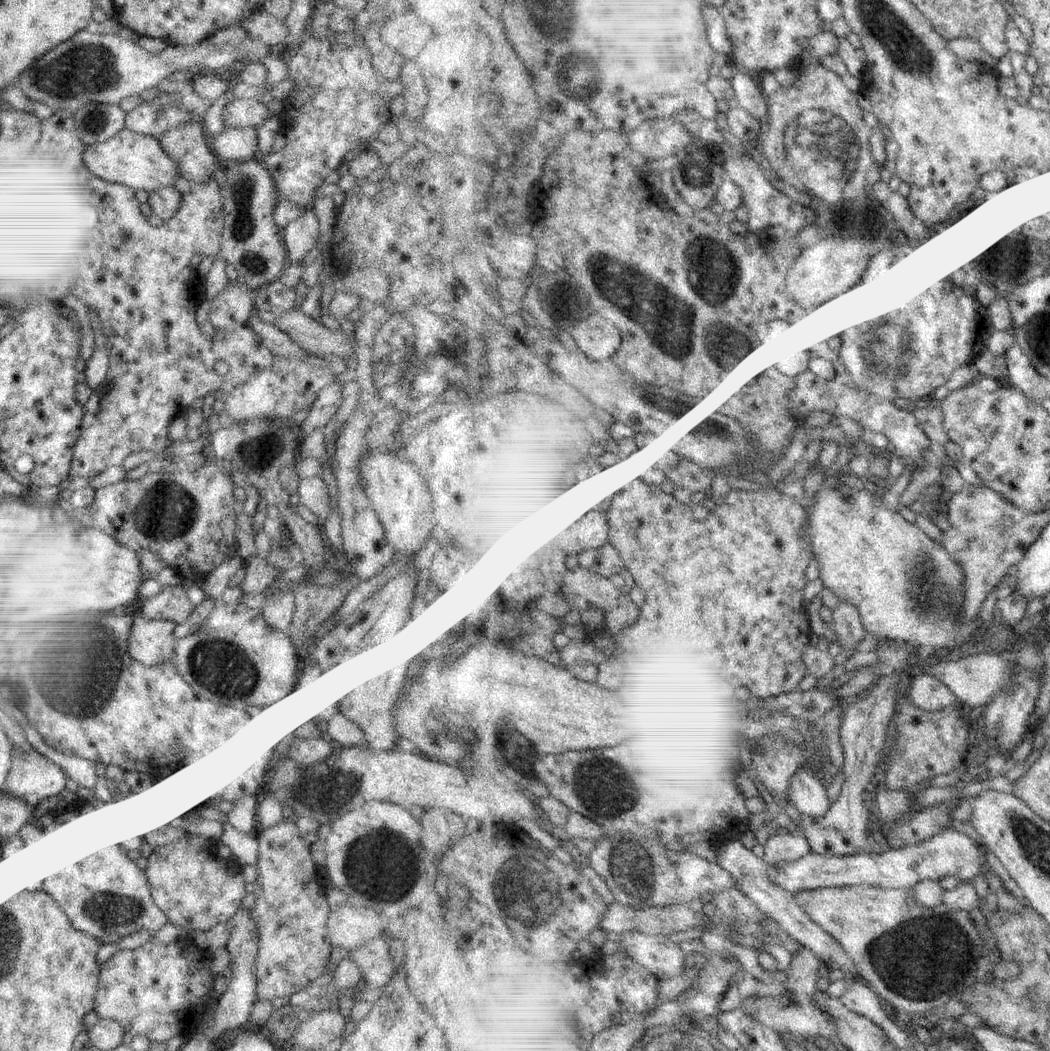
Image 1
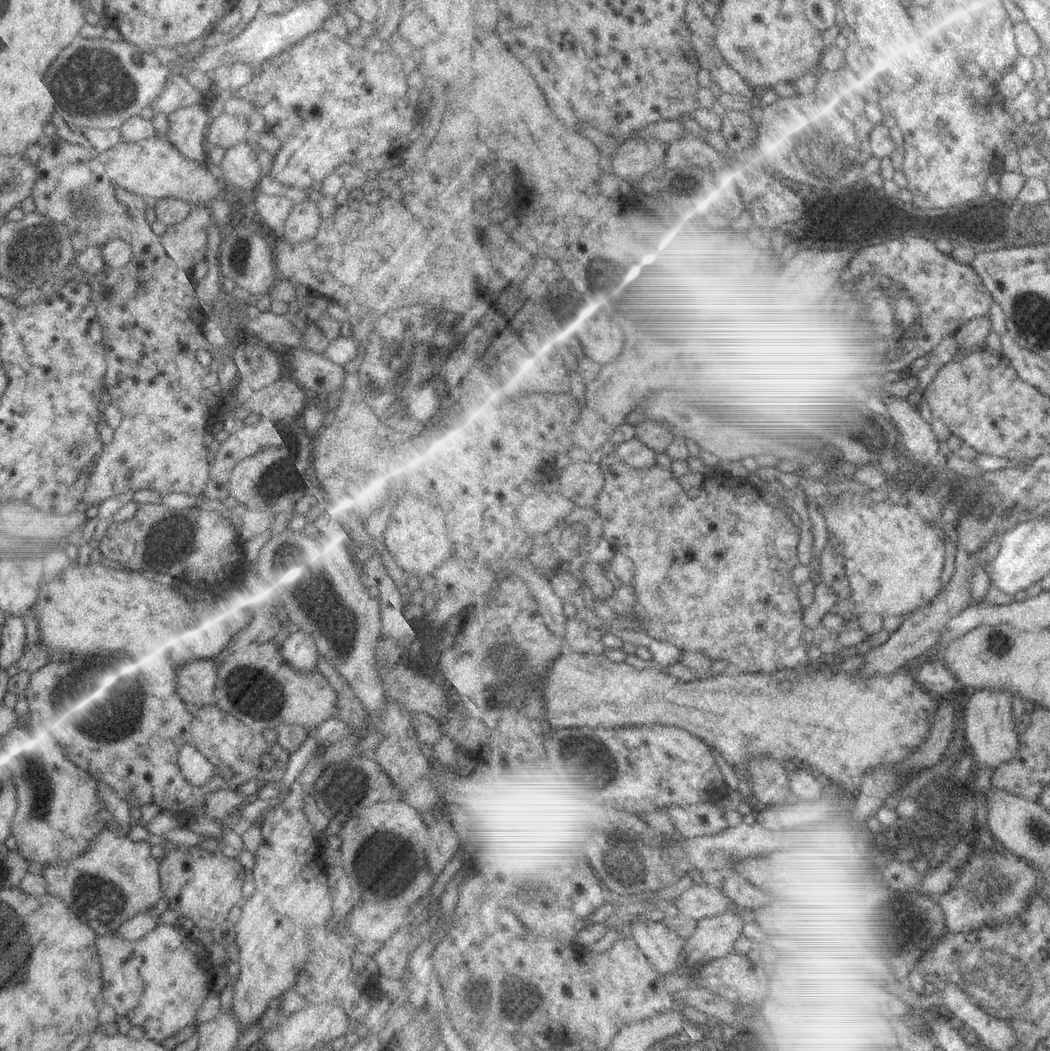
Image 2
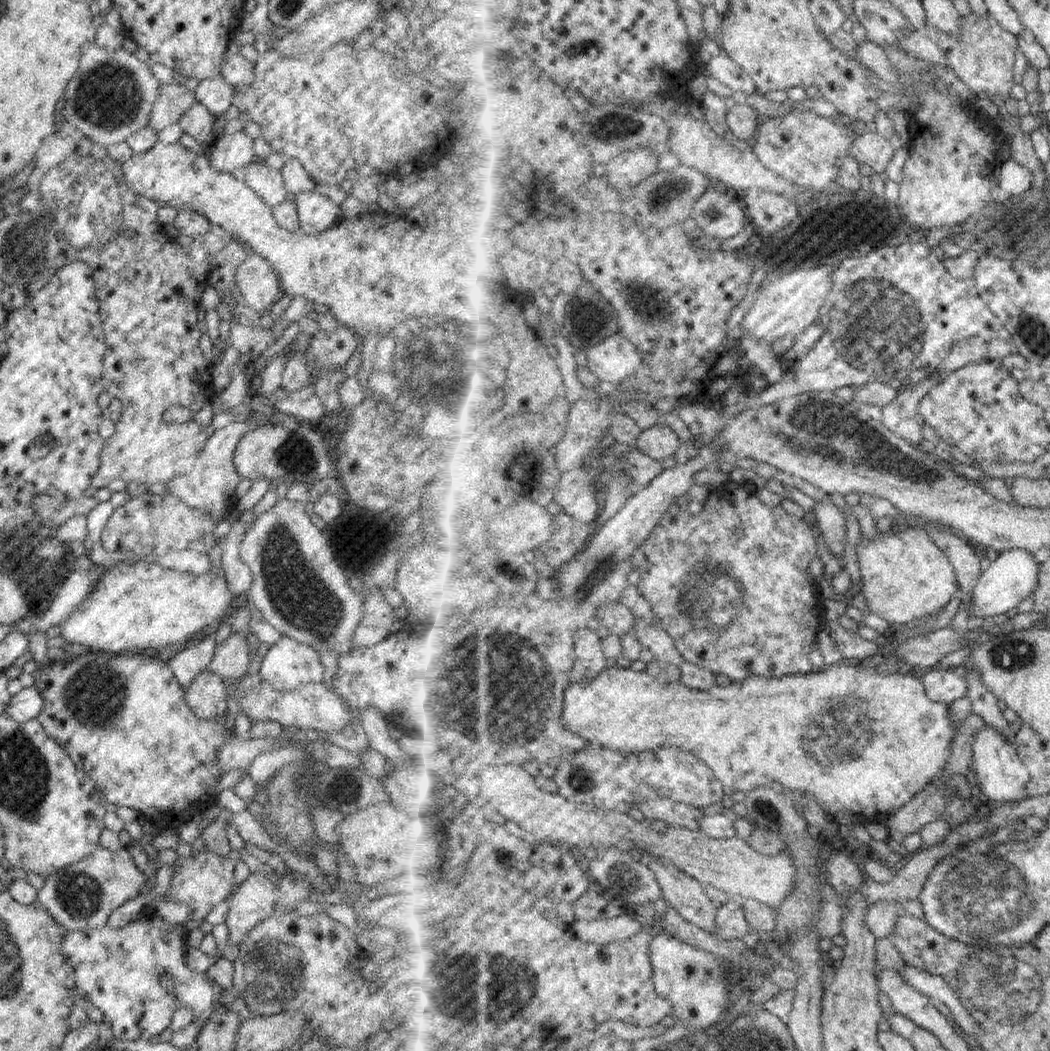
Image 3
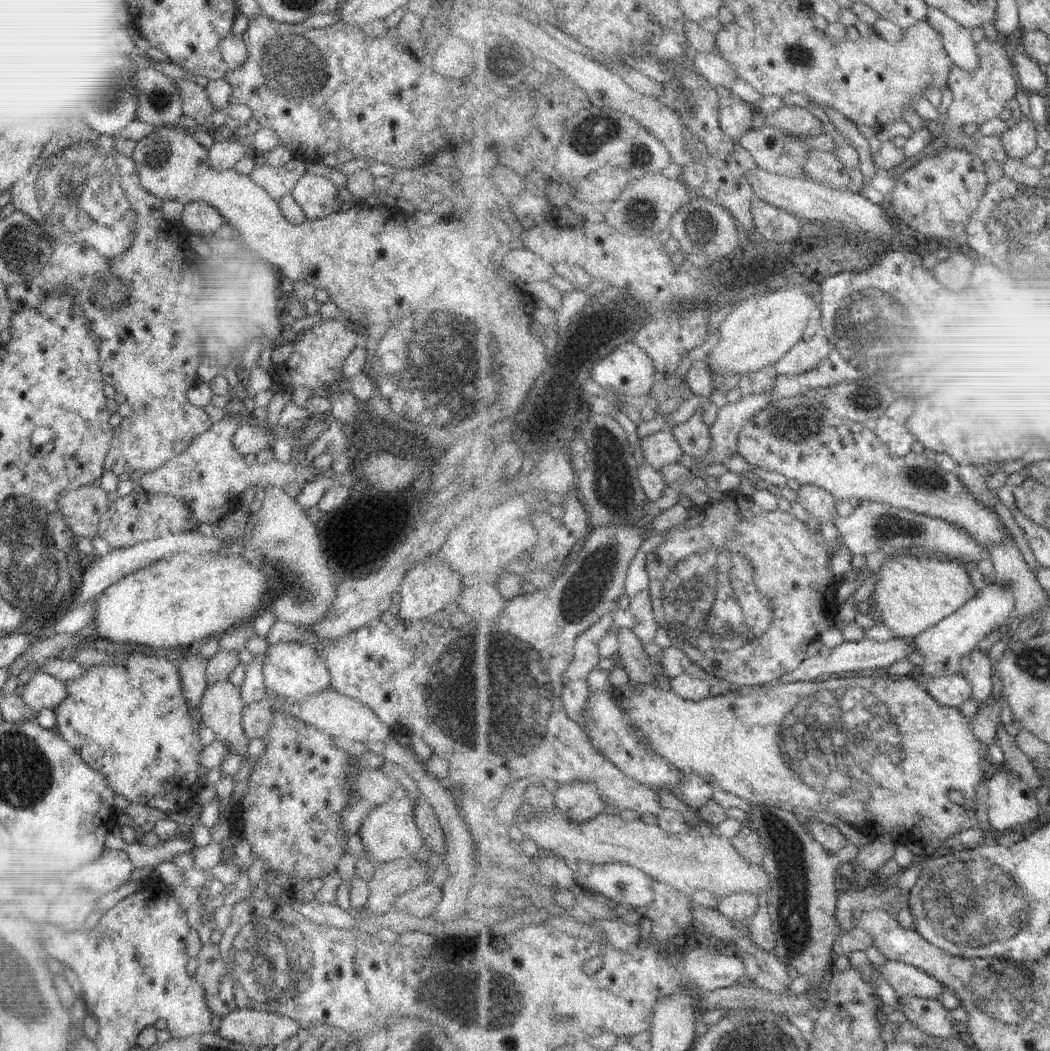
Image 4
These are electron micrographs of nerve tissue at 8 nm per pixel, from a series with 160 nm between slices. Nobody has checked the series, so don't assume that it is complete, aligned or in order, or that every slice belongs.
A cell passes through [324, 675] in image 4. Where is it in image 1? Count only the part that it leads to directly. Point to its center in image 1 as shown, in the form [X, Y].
[278, 610]

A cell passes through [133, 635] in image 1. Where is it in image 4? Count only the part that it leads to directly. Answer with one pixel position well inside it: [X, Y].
[222, 709]

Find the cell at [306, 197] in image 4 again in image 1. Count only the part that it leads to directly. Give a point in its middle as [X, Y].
[300, 238]

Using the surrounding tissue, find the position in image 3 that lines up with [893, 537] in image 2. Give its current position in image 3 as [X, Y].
[896, 547]

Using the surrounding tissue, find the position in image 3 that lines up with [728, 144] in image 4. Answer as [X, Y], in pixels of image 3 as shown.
[728, 139]

